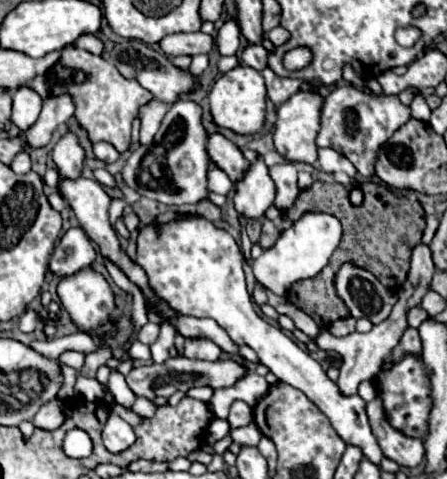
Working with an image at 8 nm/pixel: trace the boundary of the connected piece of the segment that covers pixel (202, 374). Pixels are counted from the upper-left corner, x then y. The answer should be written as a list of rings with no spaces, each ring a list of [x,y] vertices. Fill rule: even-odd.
[[[178,356],[178,358],[168,358],[162,364],[150,364],[150,366],[140,366],[140,368],[132,368],[130,374],[126,376],[126,382],[130,386],[130,390],[136,396],[144,396],[148,400],[152,400],[154,396],[172,396],[176,390],[188,392],[194,386],[210,386],[210,388],[230,388],[234,386],[240,378],[244,378],[248,374],[248,368],[232,358],[226,360],[214,360],[214,362],[206,362],[206,360],[190,360],[186,356]]]

